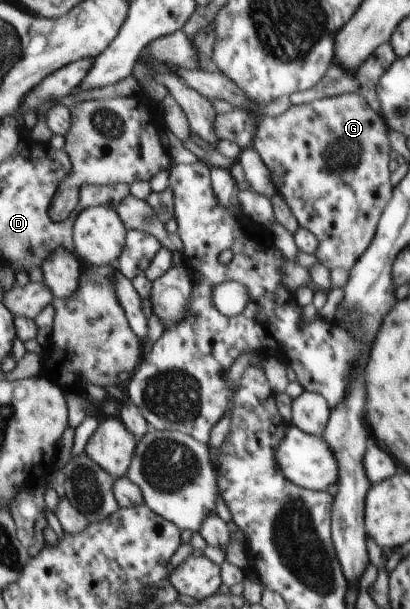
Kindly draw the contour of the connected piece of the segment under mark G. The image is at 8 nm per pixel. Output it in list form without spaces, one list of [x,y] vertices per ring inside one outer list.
[[[355,93],[338,94],[319,100],[312,100],[311,102],[291,104],[287,111],[275,117],[259,117],[252,147],[257,151],[259,157],[270,171],[271,181],[274,184],[276,193],[282,196],[299,227],[307,229],[317,239],[314,256],[329,271],[340,268],[346,271],[350,270],[355,265],[355,262],[362,257],[364,250],[371,245],[371,239],[375,237],[375,229],[378,226],[379,217],[383,214],[383,209],[387,206],[394,192],[394,187],[388,180],[388,176],[391,173],[388,171],[388,161],[390,161],[390,157],[388,157],[388,153],[390,153],[389,131],[390,129],[383,120],[383,116],[371,108],[362,95]]]

